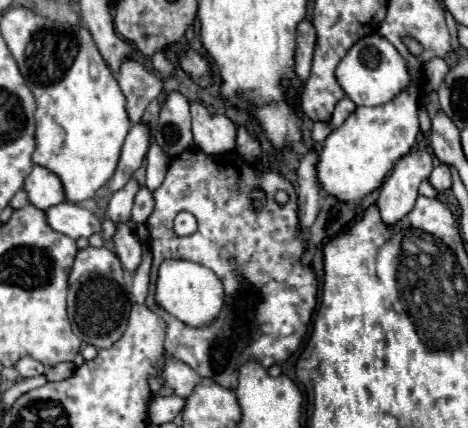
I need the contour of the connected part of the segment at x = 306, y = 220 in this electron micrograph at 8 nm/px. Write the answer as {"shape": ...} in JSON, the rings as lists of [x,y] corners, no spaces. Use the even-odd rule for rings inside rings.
{"shape":[[[311,150],[309,154],[303,156],[301,166],[297,170],[297,176],[299,176],[299,212],[297,216],[299,216],[301,234],[309,234],[309,228],[319,214],[321,190],[317,184],[315,164],[317,164],[317,152]]]}

